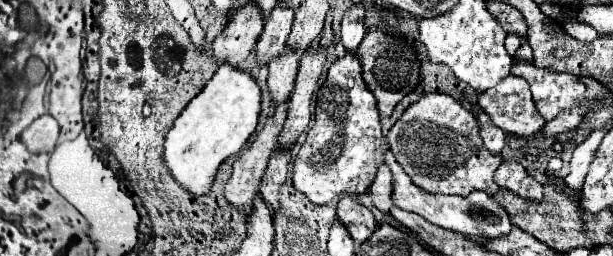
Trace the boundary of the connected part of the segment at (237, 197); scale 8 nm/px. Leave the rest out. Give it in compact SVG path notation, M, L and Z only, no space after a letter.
M282 104L276 108L274 116L270 116L266 120L266 126L262 128L262 132L256 136L256 140L250 144L250 148L234 162L234 174L232 178L228 180L226 188L224 188L224 196L226 200L236 208L240 210L244 216L248 216L252 212L252 206L254 206L254 198L260 190L260 182L262 182L262 176L264 176L264 170L268 166L268 158L272 156L274 148L276 148L276 142L278 142L278 134L284 126L284 120L286 120L286 110L288 110L288 104Z

